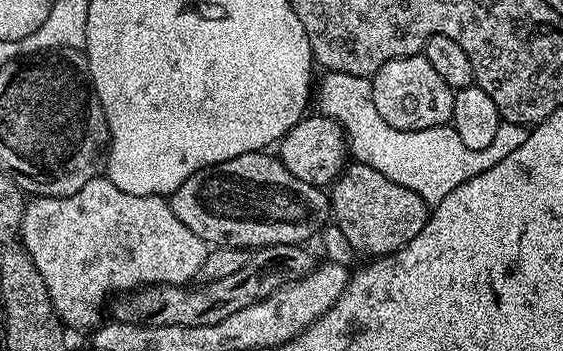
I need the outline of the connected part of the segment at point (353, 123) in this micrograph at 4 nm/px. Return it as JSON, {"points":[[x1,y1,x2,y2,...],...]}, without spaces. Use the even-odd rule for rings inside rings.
{"points":[[331,71,323,76,325,77,322,81,320,78,315,93,316,100,317,97,319,99,318,110,341,124,352,158,358,164,374,167,375,171,386,175,392,182,415,191,431,207,441,202,467,179,501,163,520,144,526,142,529,134,526,126,502,122,489,147,471,149,464,146,459,133,450,124,416,130,397,129,391,127,376,110,370,78]]}

